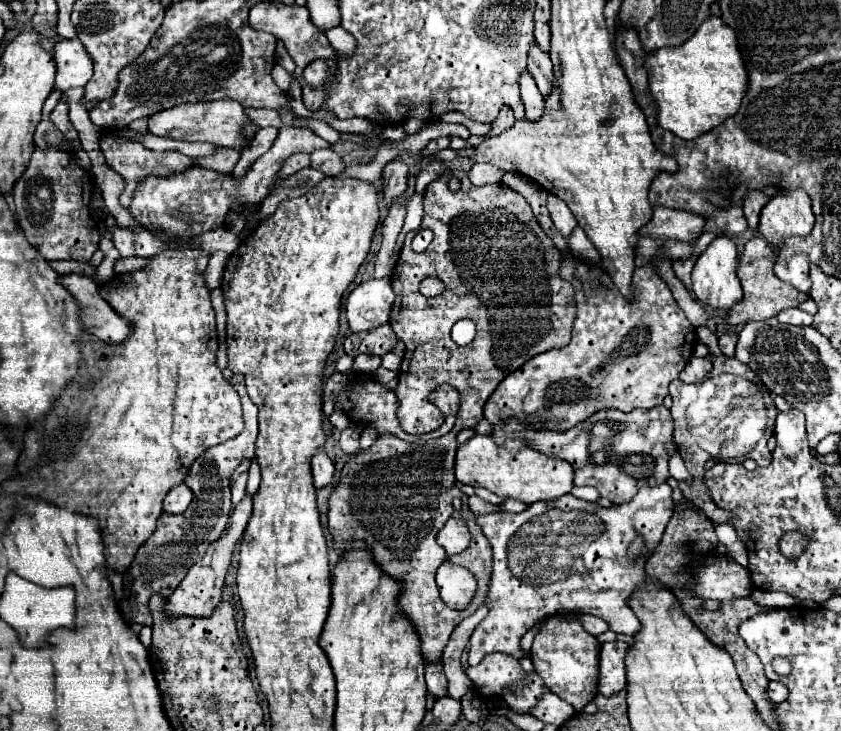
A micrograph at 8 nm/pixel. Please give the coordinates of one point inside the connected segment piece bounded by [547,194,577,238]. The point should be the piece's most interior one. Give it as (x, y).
(562, 218)

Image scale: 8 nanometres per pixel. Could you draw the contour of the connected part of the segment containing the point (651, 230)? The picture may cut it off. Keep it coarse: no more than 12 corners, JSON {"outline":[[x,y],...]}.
{"outline":[[655,206],[639,236],[695,242],[701,214]]}

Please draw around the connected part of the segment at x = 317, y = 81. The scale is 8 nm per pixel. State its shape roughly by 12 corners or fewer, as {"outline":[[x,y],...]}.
{"outline":[[323,60],[311,62],[305,80],[311,86],[327,84],[331,78]]}

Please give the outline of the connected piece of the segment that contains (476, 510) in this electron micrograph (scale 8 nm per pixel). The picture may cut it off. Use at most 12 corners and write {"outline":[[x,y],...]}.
{"outline":[[477,495],[468,498],[468,505],[476,515],[499,512],[499,506]]}

